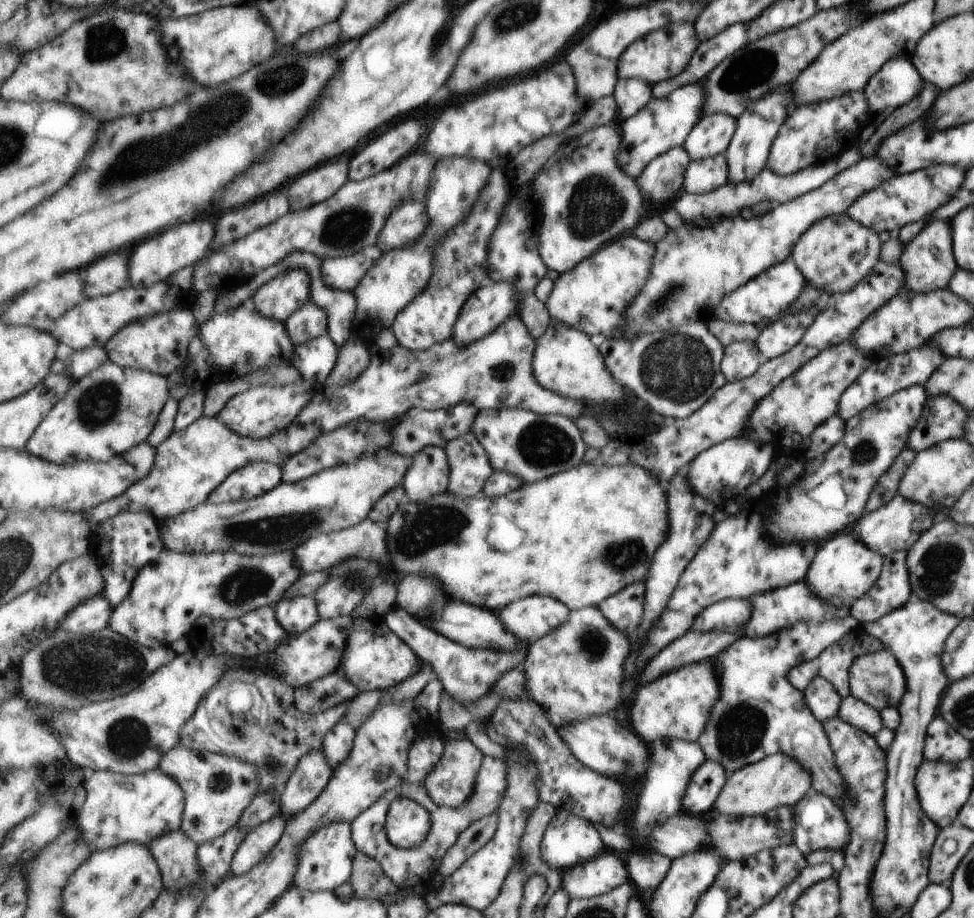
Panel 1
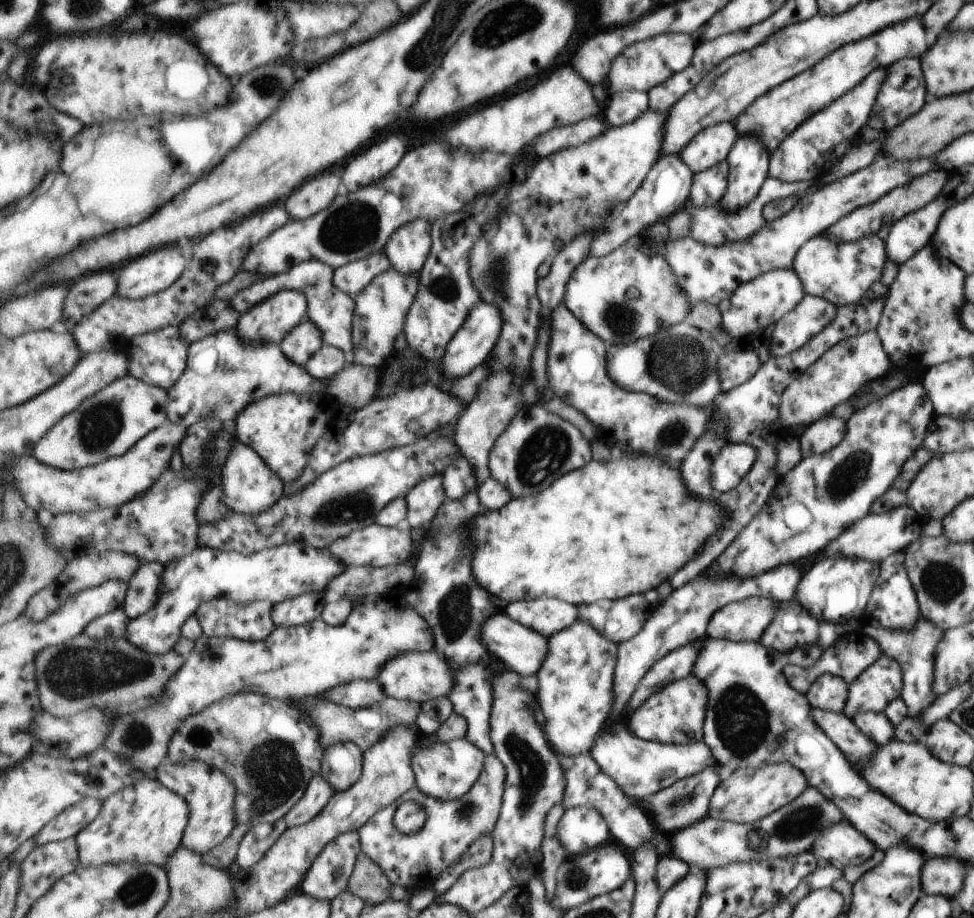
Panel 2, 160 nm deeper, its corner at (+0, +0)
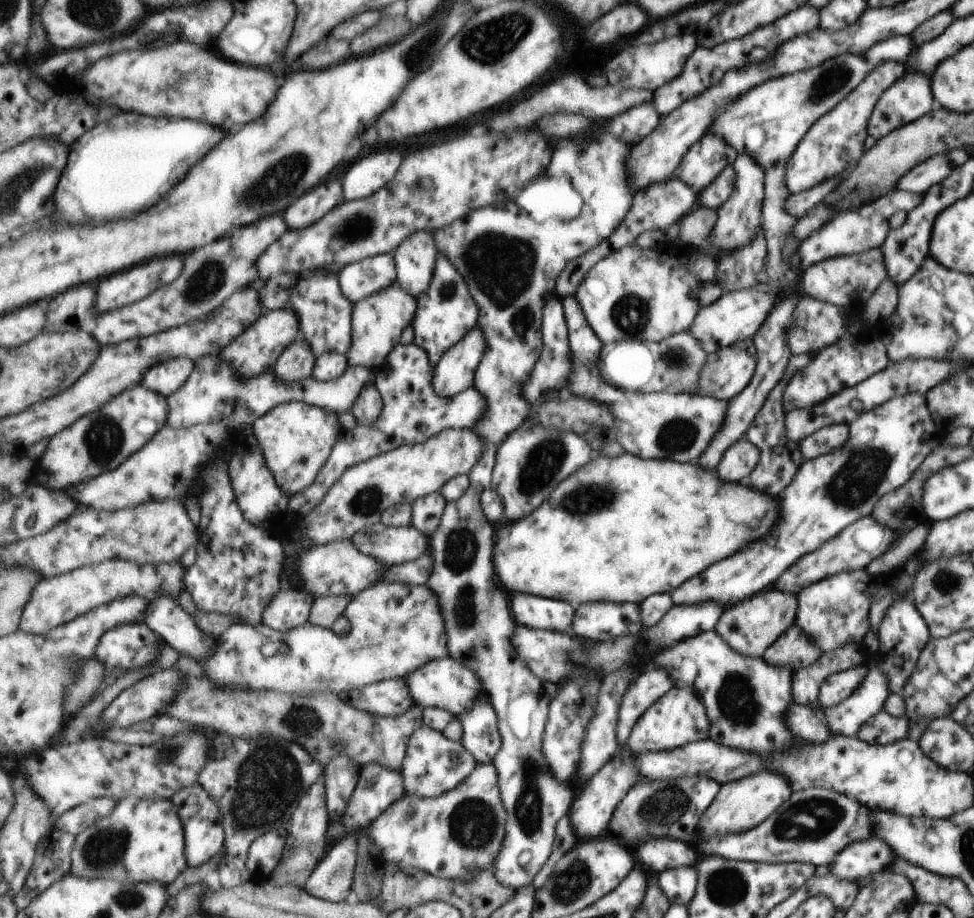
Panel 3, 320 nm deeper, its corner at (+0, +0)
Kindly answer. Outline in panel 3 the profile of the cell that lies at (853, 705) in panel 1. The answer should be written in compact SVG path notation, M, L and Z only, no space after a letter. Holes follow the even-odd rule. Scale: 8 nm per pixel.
M883 708L876 712L867 723L863 724L856 737L867 744L884 745L908 736L908 720L905 717L894 717Z

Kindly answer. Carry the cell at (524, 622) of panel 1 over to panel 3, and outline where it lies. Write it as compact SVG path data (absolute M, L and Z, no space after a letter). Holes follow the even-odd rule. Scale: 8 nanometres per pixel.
M513 594L512 615L517 616L519 625L543 628L546 631L576 635L573 630L575 612L571 604L563 600L549 600L531 594Z

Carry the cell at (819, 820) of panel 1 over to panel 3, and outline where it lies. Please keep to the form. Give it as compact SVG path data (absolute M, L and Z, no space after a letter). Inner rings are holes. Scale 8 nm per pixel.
M869 838L869 842L852 842L833 857L829 864L834 870L831 875L859 882L889 868L893 854L889 846L877 838Z

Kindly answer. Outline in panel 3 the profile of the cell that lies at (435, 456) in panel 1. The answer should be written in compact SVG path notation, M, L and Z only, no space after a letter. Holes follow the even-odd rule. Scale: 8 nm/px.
M441 492L417 499L412 504L413 526L421 529L431 540L440 527L447 506L448 502Z

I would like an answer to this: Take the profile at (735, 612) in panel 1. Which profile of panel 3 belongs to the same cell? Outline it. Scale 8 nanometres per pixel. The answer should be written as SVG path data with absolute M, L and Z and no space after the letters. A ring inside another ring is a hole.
M765 590L733 606L727 606L727 610L717 620L714 631L741 656L761 658L767 648L795 622L797 606L799 604L792 594Z

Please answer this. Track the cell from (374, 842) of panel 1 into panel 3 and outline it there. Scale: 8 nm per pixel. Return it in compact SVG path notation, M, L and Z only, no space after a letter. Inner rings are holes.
M481 763L457 788L441 796L419 799L406 793L373 822L367 832L381 849L381 856L387 865L395 865L403 870L421 869L441 879L470 882L479 871L495 868L496 858L504 846L507 819L497 767L493 763Z

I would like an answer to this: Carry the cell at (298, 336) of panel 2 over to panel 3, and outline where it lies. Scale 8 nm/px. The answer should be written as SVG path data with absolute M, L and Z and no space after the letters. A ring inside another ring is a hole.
M301 338L280 356L273 370L276 377L286 385L301 383L314 376L316 359L310 344Z

